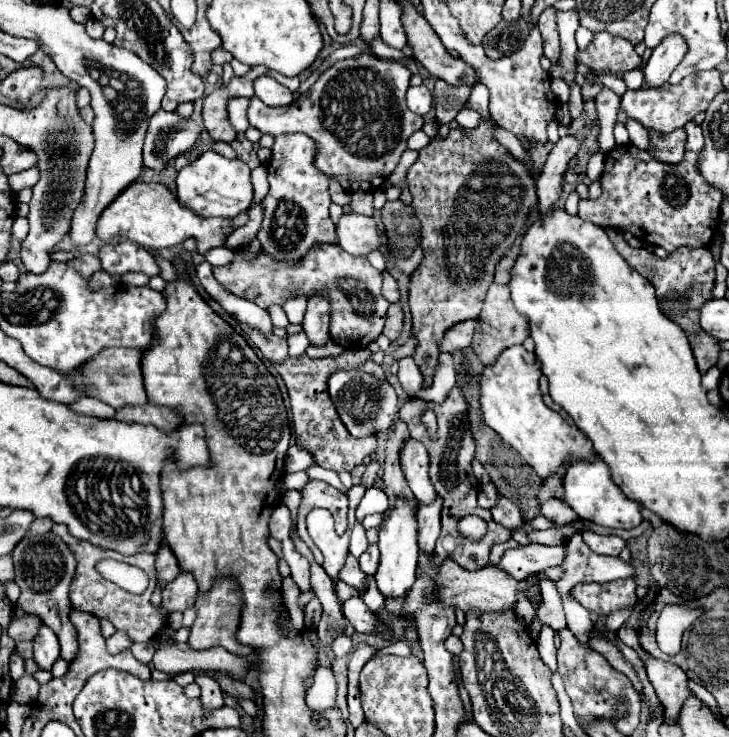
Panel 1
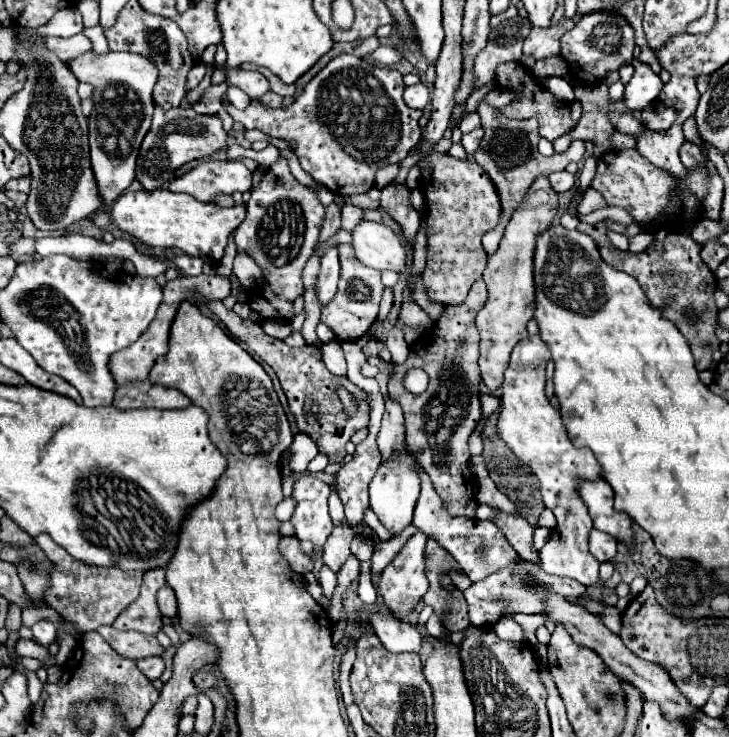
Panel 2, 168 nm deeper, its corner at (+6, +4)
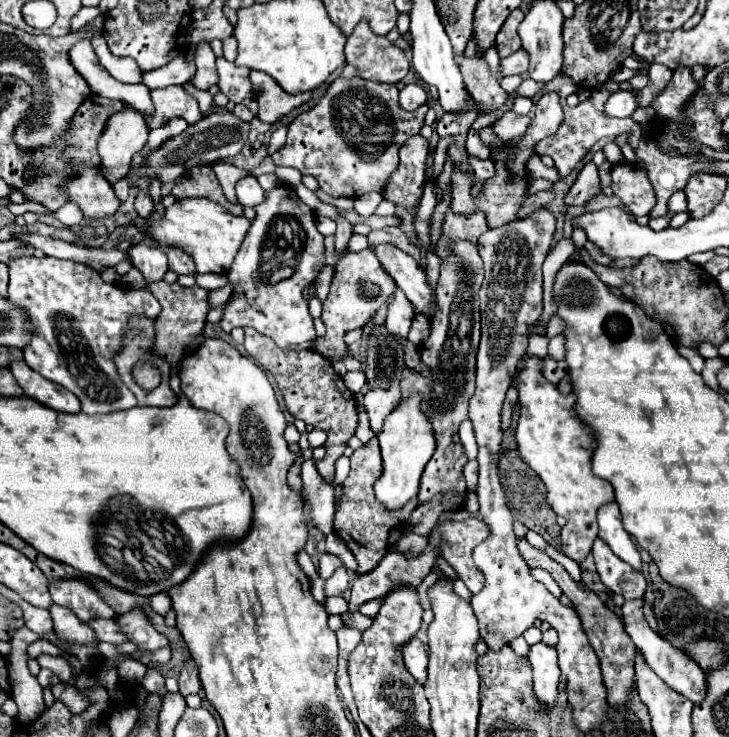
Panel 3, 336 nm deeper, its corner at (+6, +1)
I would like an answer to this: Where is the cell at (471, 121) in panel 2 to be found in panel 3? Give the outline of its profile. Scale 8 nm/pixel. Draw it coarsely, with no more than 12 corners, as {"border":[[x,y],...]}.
{"border":[[477,131],[467,135],[467,151],[487,159],[489,147],[481,141]]}

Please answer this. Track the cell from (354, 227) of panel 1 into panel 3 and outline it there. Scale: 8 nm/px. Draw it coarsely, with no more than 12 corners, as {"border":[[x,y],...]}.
{"border":[[391,243],[377,245],[381,267],[417,307],[431,317],[437,305],[425,271]]}

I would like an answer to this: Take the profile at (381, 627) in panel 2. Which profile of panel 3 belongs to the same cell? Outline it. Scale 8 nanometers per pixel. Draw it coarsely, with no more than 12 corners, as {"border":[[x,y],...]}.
{"border":[[417,637],[401,645],[409,673],[427,679],[427,651]]}

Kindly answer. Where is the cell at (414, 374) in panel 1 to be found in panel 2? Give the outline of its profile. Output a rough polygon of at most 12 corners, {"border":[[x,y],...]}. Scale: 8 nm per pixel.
{"border":[[389,328],[387,348],[395,364],[403,364],[409,344],[399,328]]}

